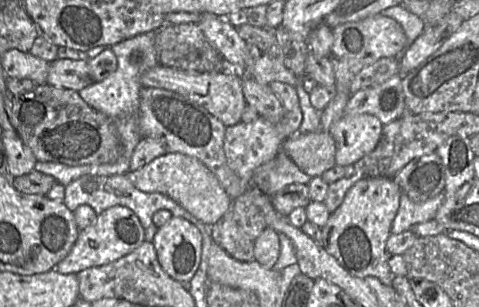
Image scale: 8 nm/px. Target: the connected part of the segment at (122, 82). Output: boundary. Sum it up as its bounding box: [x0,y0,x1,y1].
[34,31,158,186]

